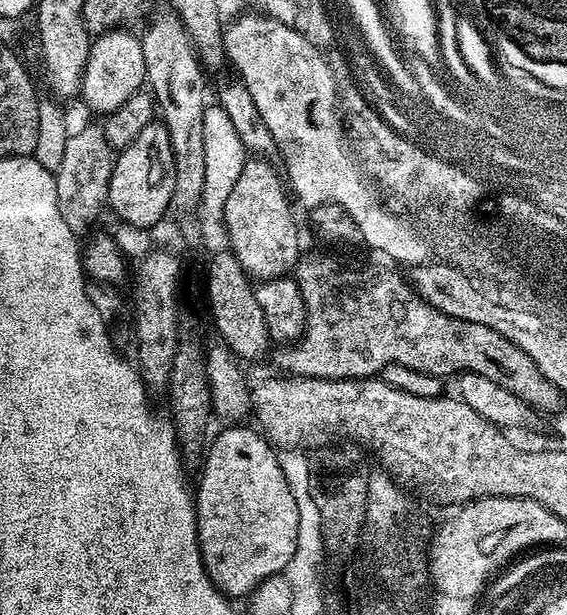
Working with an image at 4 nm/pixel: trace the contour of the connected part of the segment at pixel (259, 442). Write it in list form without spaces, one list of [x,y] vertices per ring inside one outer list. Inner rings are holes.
[[[227,427],[224,433],[216,435],[215,442],[212,443],[211,450],[208,451],[207,458],[203,461],[203,474],[199,477],[199,489],[197,485],[193,493],[195,518],[197,519],[197,535],[199,536],[199,550],[201,551],[203,566],[211,582],[219,588],[219,592],[231,599],[243,596],[243,598],[246,598],[248,595],[252,594],[263,581],[282,574],[286,563],[289,562],[289,559],[293,558],[294,548],[297,547],[297,543],[300,540],[298,537],[296,500],[293,499],[293,494],[289,491],[285,476],[281,473],[281,468],[278,467],[276,450],[262,432],[256,431],[254,428],[252,428],[253,430],[239,428],[243,427]]]

